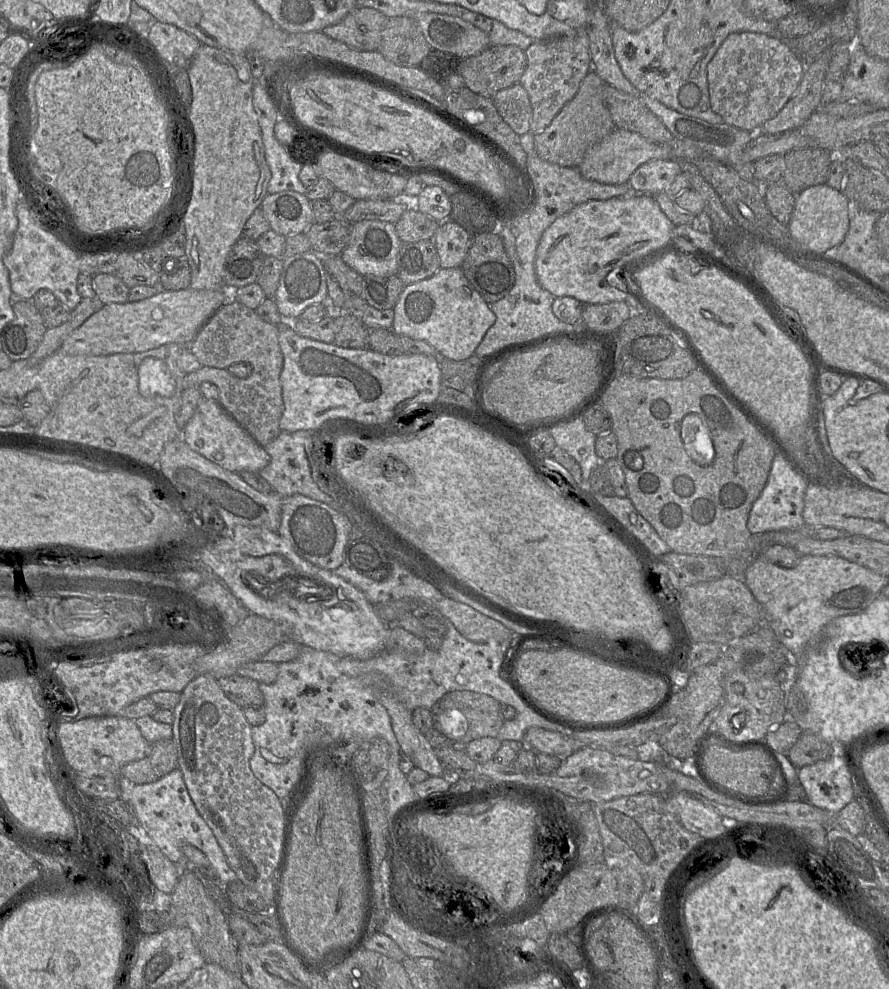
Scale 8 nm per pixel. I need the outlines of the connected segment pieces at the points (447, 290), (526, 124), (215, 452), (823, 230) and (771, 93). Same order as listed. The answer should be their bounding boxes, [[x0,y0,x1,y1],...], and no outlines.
[[391,268,496,361],[492,83,532,136],[182,399,270,472],[788,184,850,257],[707,32,805,132]]

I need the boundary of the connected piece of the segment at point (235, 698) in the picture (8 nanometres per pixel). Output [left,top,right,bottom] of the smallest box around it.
[217,674,264,708]

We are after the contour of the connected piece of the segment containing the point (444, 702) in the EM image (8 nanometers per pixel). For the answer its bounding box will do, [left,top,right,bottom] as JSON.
[430,690,504,744]

